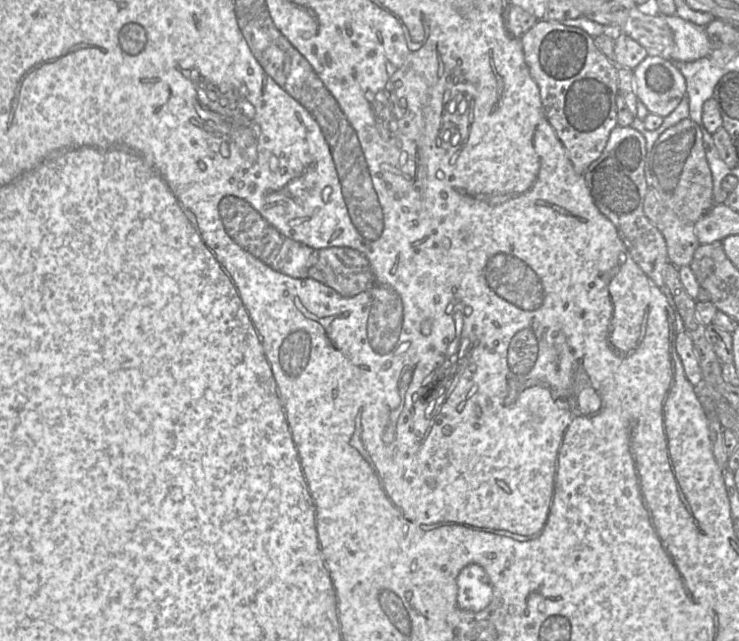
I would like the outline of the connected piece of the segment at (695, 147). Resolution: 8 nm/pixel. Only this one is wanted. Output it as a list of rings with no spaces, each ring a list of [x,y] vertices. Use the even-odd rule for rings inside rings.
[[[685,118],[667,128],[646,156],[645,176],[648,191],[644,200],[644,213],[663,234],[669,262],[676,267],[691,263],[701,244],[695,234],[695,223],[714,205],[713,178],[703,138],[703,127]]]

